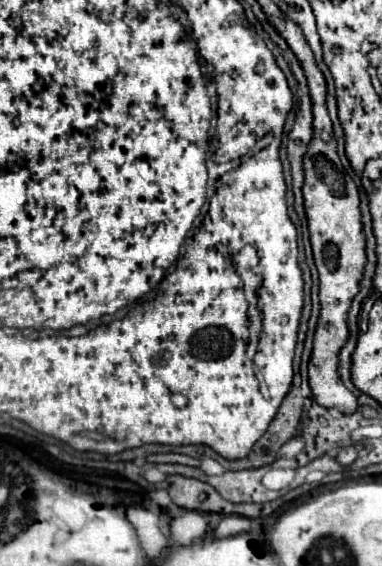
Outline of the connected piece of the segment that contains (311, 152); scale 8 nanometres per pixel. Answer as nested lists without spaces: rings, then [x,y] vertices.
[[[286,19],[282,37],[286,39],[292,53],[298,57],[304,69],[308,89],[310,89],[310,99],[312,99],[312,117],[314,117],[312,121],[314,135],[312,135],[312,141],[308,143],[308,151],[302,157],[302,165],[304,165],[302,197],[304,197],[304,209],[308,219],[310,243],[314,251],[314,263],[320,277],[320,317],[318,317],[314,347],[308,363],[308,379],[310,379],[312,397],[318,405],[326,409],[338,409],[340,413],[350,415],[356,411],[358,403],[356,403],[356,397],[342,385],[336,369],[338,369],[338,351],[344,347],[348,339],[346,315],[354,295],[358,293],[362,269],[366,263],[366,255],[364,255],[366,239],[362,233],[360,209],[358,209],[360,197],[354,181],[350,181],[350,177],[346,175],[340,163],[340,157],[336,153],[332,121],[326,111],[326,81],[314,63],[314,55],[304,39],[304,33],[294,21]]]

